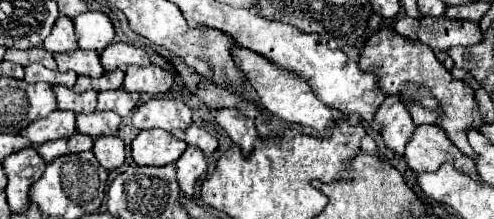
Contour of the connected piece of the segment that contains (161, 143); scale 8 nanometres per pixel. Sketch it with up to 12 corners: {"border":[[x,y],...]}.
{"border":[[163,129],[131,143],[137,165],[169,165],[187,149]]}

